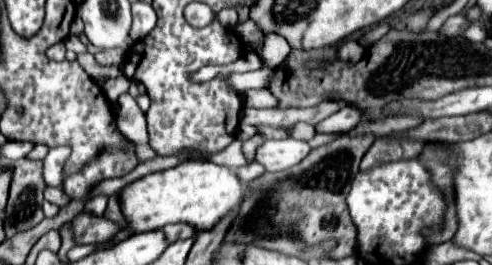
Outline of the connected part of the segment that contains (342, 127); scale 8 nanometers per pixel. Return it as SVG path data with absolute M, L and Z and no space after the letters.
M347 105L343 109L339 109L337 113L333 113L331 117L327 117L325 121L321 121L315 131L317 133L325 133L325 135L335 135L335 133L347 133L351 131L355 125L359 123L359 113L357 109L353 109L353 105Z

